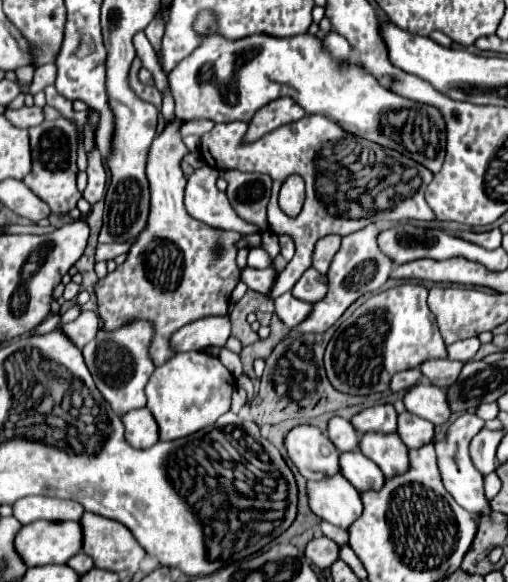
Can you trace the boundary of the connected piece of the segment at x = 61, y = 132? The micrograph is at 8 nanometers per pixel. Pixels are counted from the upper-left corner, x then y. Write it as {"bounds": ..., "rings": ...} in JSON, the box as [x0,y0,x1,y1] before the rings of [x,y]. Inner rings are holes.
{"bounds":[23,116,81,214],"rings":[[[61,116],[57,120],[45,120],[41,126],[29,128],[29,136],[33,150],[33,170],[25,176],[23,182],[51,208],[51,212],[67,214],[81,198],[81,192],[77,190],[77,124]]]}

